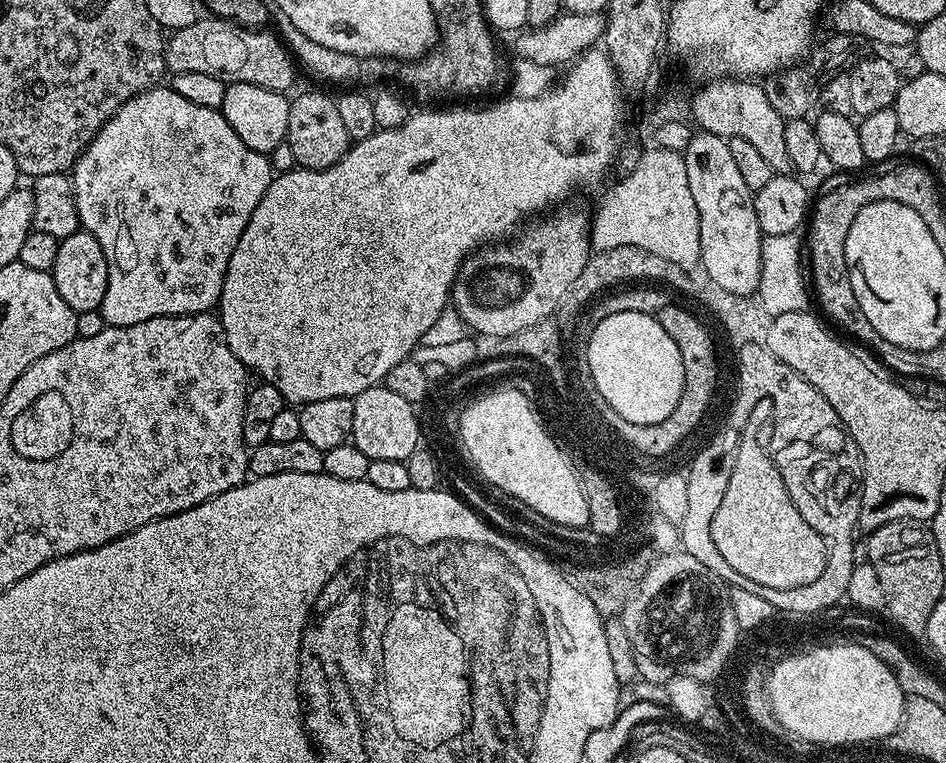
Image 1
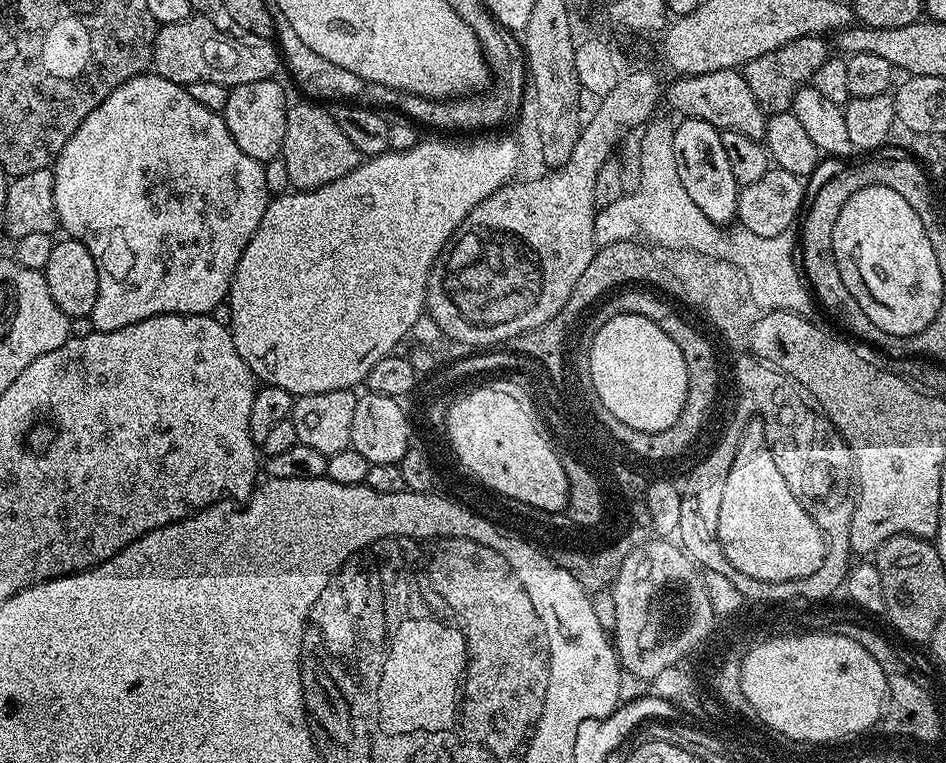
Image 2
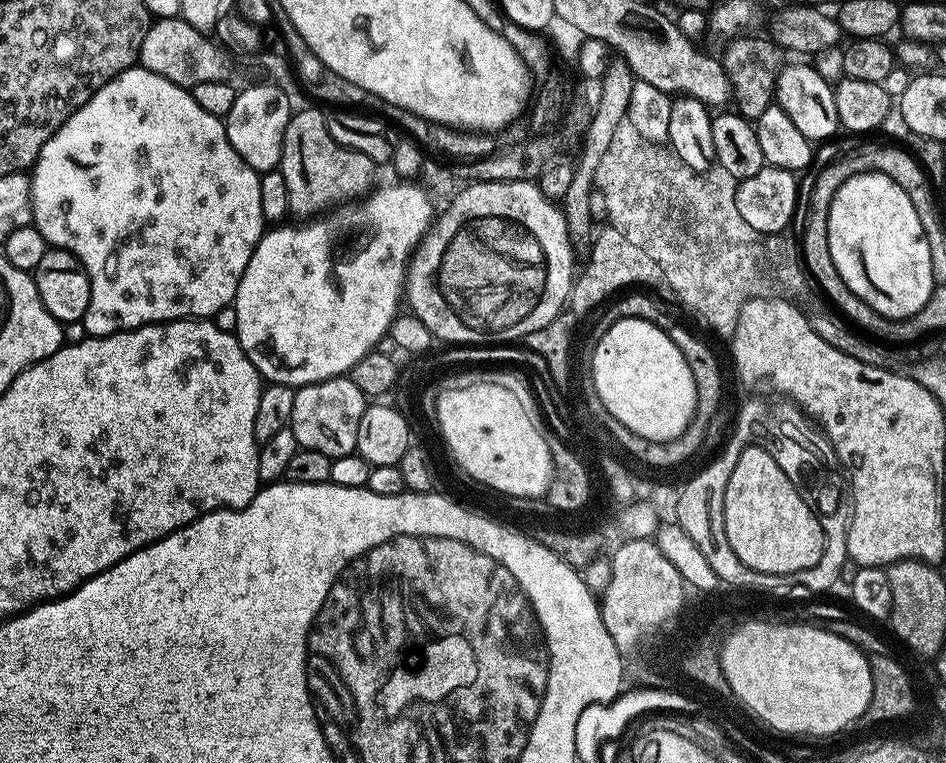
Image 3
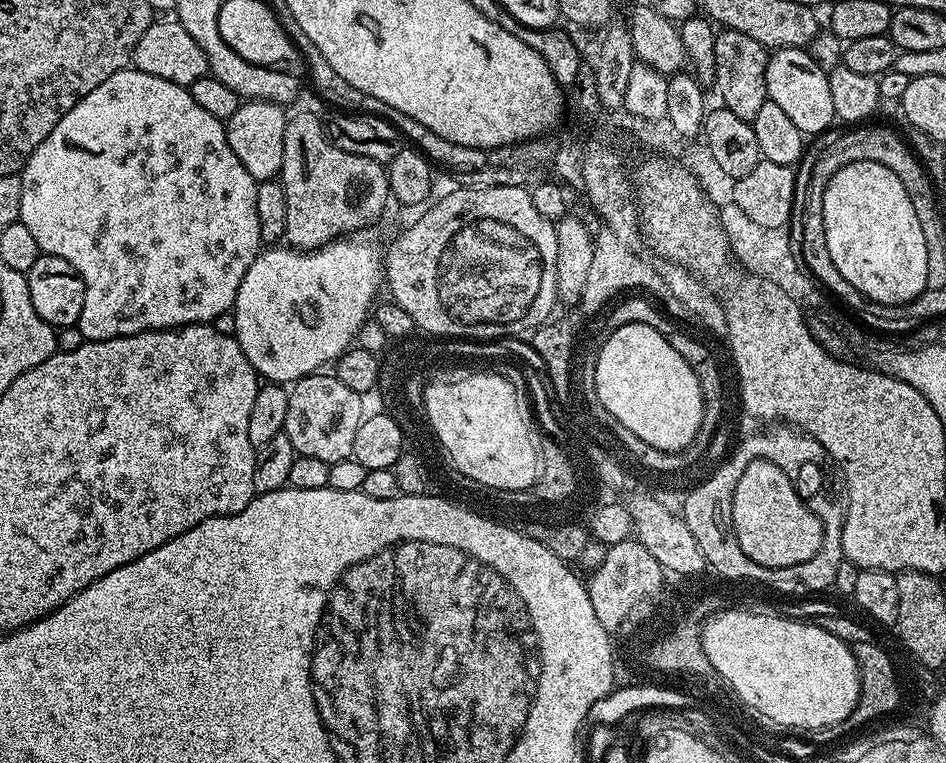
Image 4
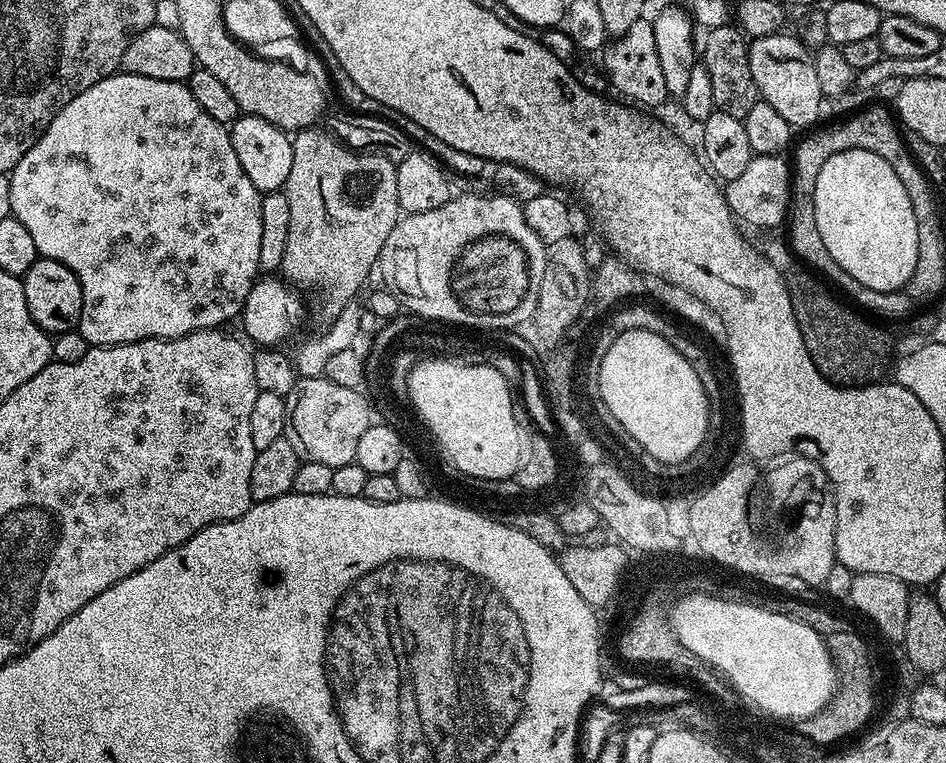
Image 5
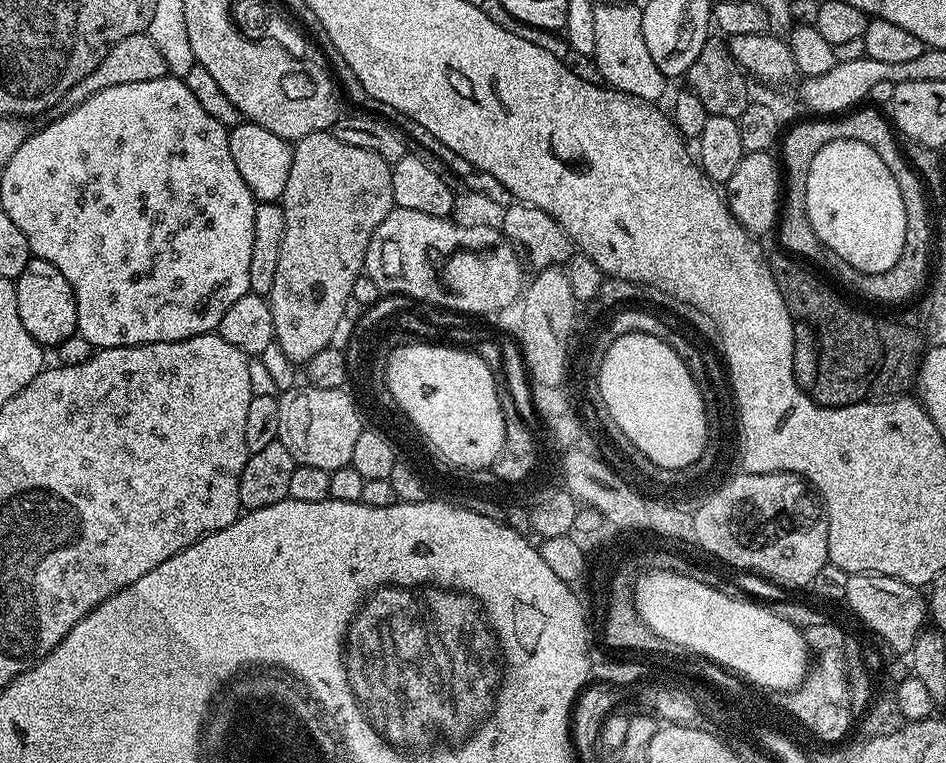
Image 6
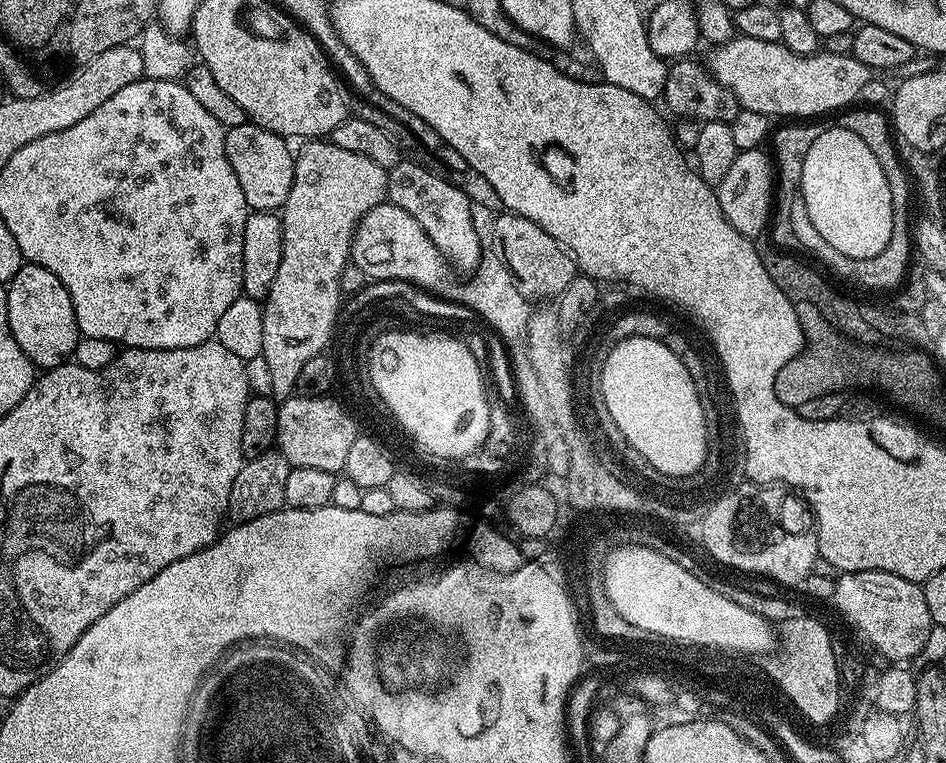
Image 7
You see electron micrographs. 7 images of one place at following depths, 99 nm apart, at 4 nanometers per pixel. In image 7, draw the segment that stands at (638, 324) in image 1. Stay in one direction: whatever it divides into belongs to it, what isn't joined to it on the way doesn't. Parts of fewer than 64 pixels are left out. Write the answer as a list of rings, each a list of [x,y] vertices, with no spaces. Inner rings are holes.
[[[629,336],[627,340],[615,344],[601,370],[601,388],[608,396],[608,408],[610,414],[616,416],[618,428],[655,469],[670,476],[690,476],[703,468],[703,460],[707,456],[707,426],[698,390],[686,372],[686,367],[664,345],[663,339]]]

